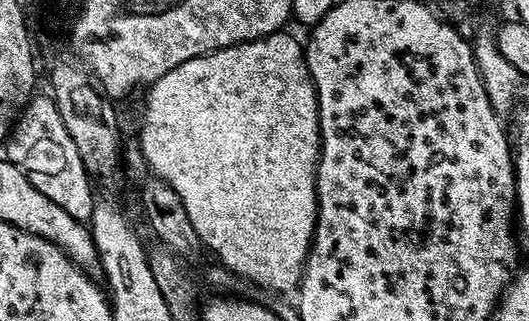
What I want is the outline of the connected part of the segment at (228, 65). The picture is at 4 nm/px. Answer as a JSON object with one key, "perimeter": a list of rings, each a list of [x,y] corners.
{"perimeter":[[[284,30],[272,32],[270,36],[260,36],[258,40],[248,40],[242,44],[232,44],[229,48],[220,48],[207,56],[191,58],[175,70],[167,70],[163,78],[148,85],[149,97],[145,100],[145,117],[141,120],[141,156],[149,163],[149,172],[166,180],[179,194],[195,234],[199,234],[202,245],[210,248],[217,260],[242,281],[250,280],[258,284],[269,294],[282,294],[298,287],[301,273],[305,270],[305,259],[313,245],[313,231],[317,225],[317,159],[321,153],[321,131],[317,121],[317,91],[305,61],[305,49],[302,44],[289,38]]]}

